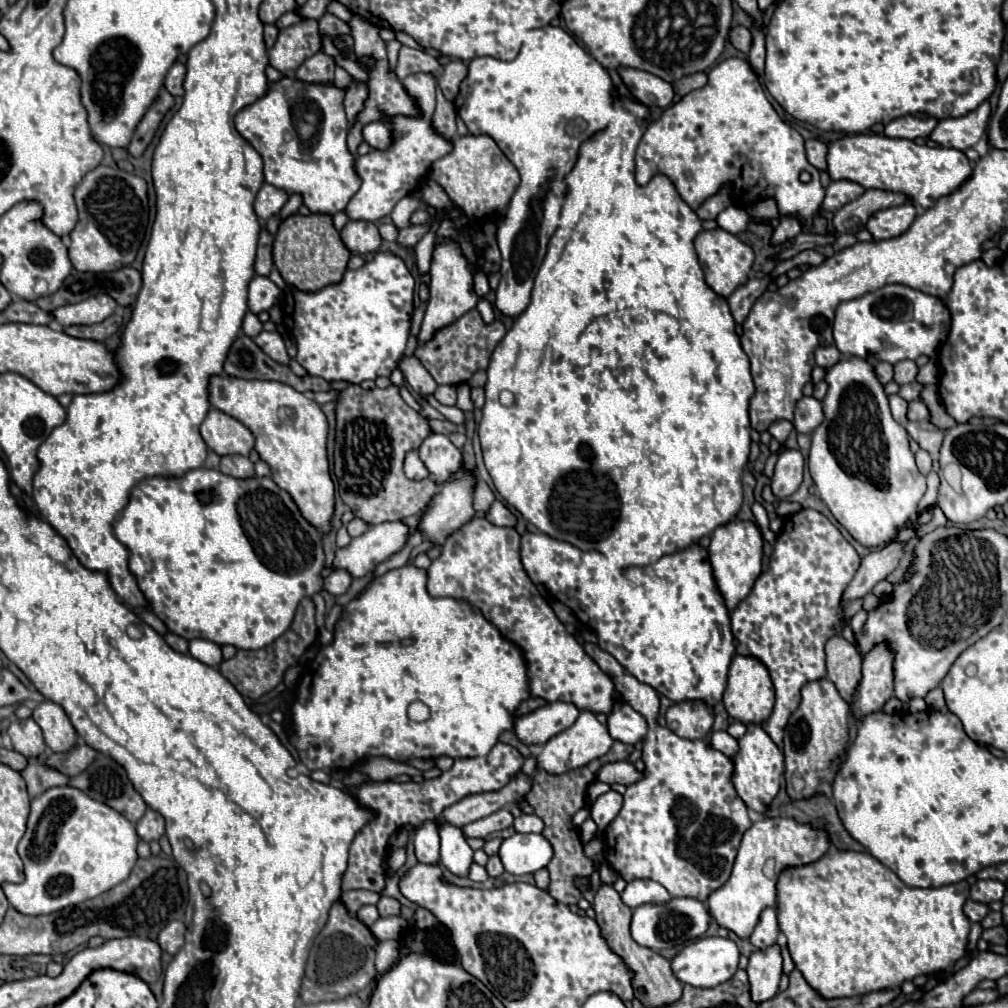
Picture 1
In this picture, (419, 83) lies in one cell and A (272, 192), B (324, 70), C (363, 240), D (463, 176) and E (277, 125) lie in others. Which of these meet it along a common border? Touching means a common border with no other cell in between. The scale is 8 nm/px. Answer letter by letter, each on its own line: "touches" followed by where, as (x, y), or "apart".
A: apart
B: apart
C: touches (364, 220)
D: touches (440, 157)
E: touches (359, 184)

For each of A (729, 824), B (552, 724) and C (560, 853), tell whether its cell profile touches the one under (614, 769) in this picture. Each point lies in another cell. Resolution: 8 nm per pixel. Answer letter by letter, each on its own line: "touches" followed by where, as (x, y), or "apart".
A: touches (637, 780)
B: apart
C: touches (608, 763)

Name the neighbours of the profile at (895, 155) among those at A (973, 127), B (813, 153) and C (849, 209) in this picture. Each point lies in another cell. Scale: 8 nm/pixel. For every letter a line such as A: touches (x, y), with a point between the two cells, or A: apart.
A: touches (952, 147)
B: touches (826, 157)
C: touches (891, 191)

